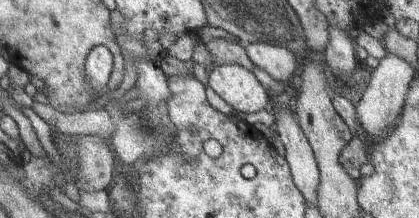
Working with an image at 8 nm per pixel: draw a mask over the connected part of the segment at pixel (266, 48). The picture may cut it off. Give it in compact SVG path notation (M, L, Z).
M250 42L245 46L245 54L275 81L286 84L290 77L299 72L300 63L286 47Z

